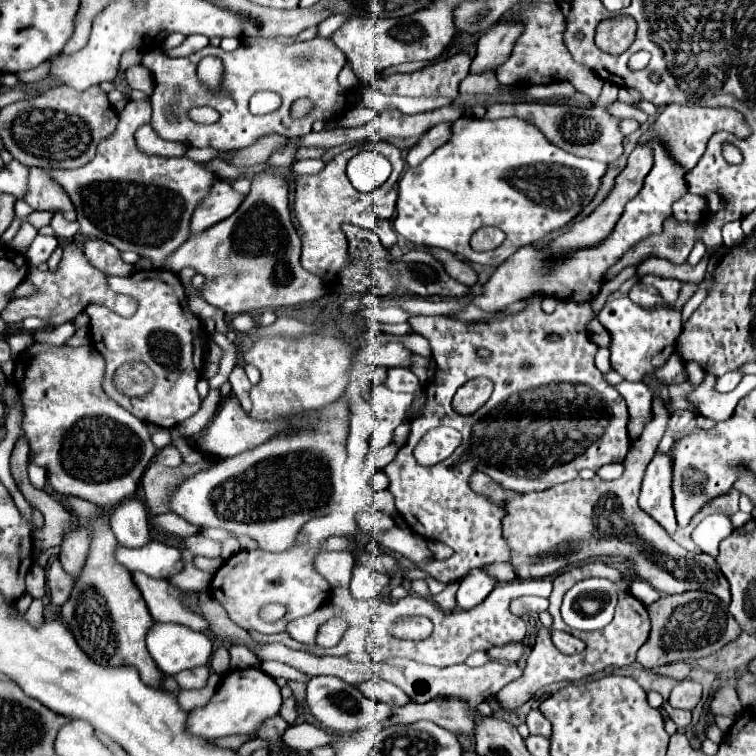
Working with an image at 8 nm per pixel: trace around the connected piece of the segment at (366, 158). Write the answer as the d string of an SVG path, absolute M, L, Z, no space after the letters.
M362 151L348 161L346 175L358 191L374 191L388 179L388 159L374 151Z

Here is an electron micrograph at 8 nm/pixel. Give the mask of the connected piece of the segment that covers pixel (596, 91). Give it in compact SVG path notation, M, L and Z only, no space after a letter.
M530 1L524 3L526 7L520 9L520 17L524 21L524 31L516 39L510 59L496 69L496 79L502 85L538 85L538 83L556 83L562 79L570 79L574 87L590 97L592 105L600 103L600 91L604 81L596 77L590 69L584 69L582 65L576 65L562 43L562 31L564 31L564 15L560 13L560 7L556 3L538 3Z

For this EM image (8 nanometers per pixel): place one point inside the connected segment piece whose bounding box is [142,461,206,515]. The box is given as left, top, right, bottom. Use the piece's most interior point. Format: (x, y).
(157, 478)

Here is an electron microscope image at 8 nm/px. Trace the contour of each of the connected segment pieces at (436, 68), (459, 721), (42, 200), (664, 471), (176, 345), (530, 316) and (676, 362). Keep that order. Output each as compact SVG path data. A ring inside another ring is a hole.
M466 51L454 53L450 59L414 73L398 73L380 79L384 95L404 97L456 97L458 83L468 75L472 57Z
M440 699L394 707L392 715L382 723L382 727L392 727L398 723L414 723L422 719L434 721L436 725L456 735L474 735L474 723L468 705L460 705L460 701L440 701Z
M30 167L24 201L36 211L60 211L68 221L76 221L76 211L68 193L50 177L46 169Z
M654 455L650 461L644 481L638 505L642 511L646 511L654 521L658 521L668 535L672 535L678 525L672 509L672 457L666 455Z
M136 269L126 277L108 277L108 285L116 293L142 291L142 301L138 303L138 311L132 317L120 317L110 309L100 309L98 305L88 305L86 309L90 317L92 345L106 359L102 387L110 399L114 399L140 421L164 429L176 427L200 407L196 383L202 375L204 353L210 337L206 335L202 321L192 315L190 307L184 307L186 295L176 273L166 269ZM130 361L142 361L154 373L154 387L144 397L126 397L116 391L112 383L114 371L122 363Z
M557 301L557 306L552 315L542 313L538 303L528 303L528 309L518 315L506 315L506 319L494 319L492 323L460 323L456 319L448 317L412 317L408 323L412 329L420 335L424 335L432 345L432 357L436 361L436 375L434 383L430 381L426 385L426 403L420 409L420 413L410 421L410 437L404 449L398 451L396 459L384 467L386 475L390 477L390 491L394 495L396 511L402 513L402 517L408 521L412 531L420 533L424 539L436 539L454 549L454 555L446 561L434 561L432 565L418 565L432 577L450 583L460 581L470 569L482 567L486 563L496 561L508 561L510 549L506 541L502 539L502 517L504 509L500 505L490 503L482 495L474 495L468 489L468 477L474 471L488 473L494 481L504 485L512 491L544 491L558 483L566 483L578 477L582 469L598 471L606 463L622 463L628 447L630 437L626 431L628 423L628 411L624 397L604 381L604 375L594 365L594 355L598 351L598 345L590 341L588 337L588 323L594 319L594 312L590 302L576 303L570 301ZM548 333L558 333L558 341L546 341ZM486 347L492 355L488 359L480 359L476 355L476 349ZM474 377L488 377L494 383L492 397L472 415L460 415L452 409L452 397ZM548 409L554 409L550 415ZM520 411L530 411L532 425L518 417ZM538 417L548 417L558 421L558 425L546 427L546 435L538 435ZM438 425L454 427L462 433L462 445L444 461L424 467L416 463L412 451L422 439L422 435Z
M674 352L667 364L656 369L655 374L662 379L665 384L670 385L673 379L685 369L684 364L680 361L676 352Z

